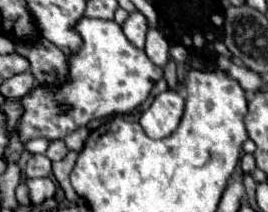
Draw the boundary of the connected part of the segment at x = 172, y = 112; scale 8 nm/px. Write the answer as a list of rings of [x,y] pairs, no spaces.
[[[165,91],[153,99],[151,107],[141,115],[139,123],[151,139],[163,139],[177,129],[181,115],[183,97],[177,91]]]

